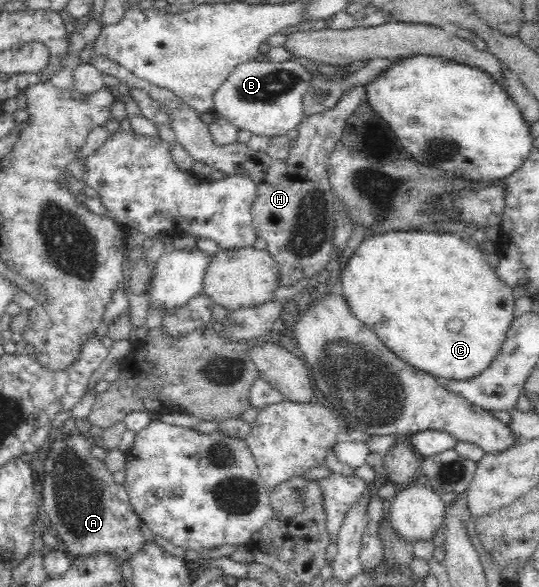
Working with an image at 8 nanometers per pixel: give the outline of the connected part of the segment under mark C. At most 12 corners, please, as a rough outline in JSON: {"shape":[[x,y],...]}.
{"shape":[[391,231],[340,279],[443,382],[487,369],[515,294],[476,242]]}

